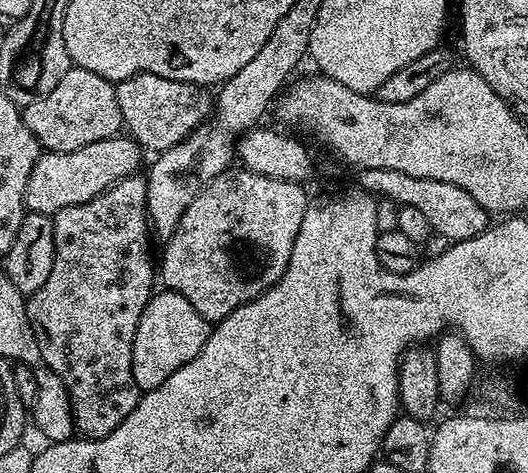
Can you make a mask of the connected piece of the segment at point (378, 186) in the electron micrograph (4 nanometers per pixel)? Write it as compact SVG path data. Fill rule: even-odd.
M377 169L360 170L358 184L364 190L374 193L380 198L390 197L390 202L420 210L426 218L432 232L447 239L446 242L459 242L479 236L487 226L490 226L491 215L483 206L477 204L465 189L452 185L447 181L434 181L432 178L410 177L401 170Z

